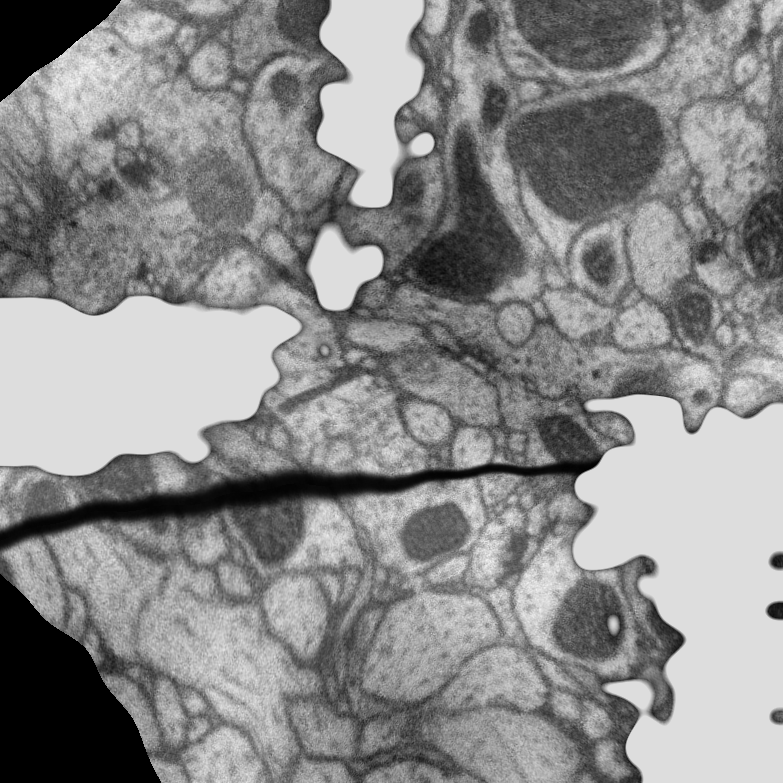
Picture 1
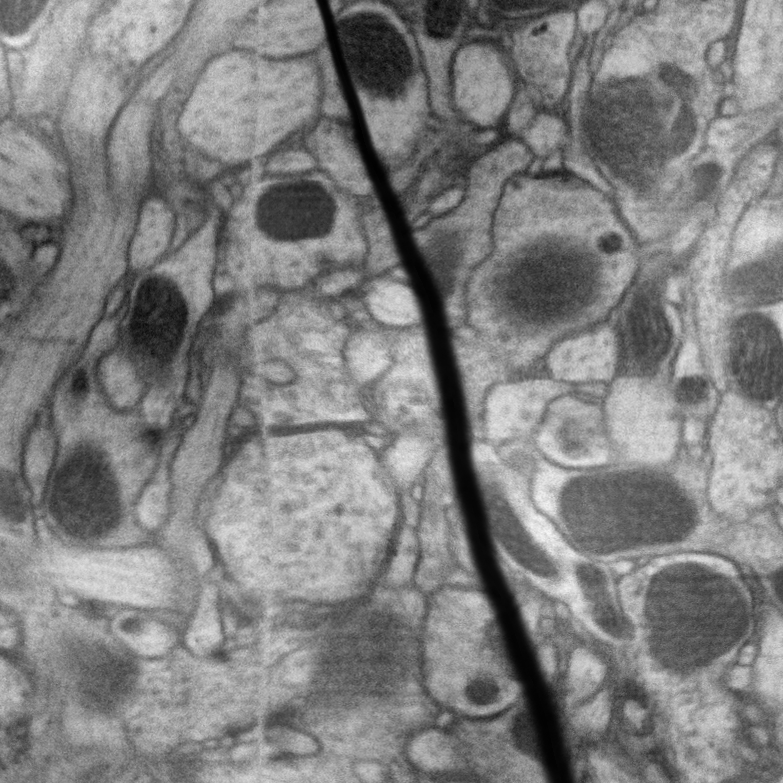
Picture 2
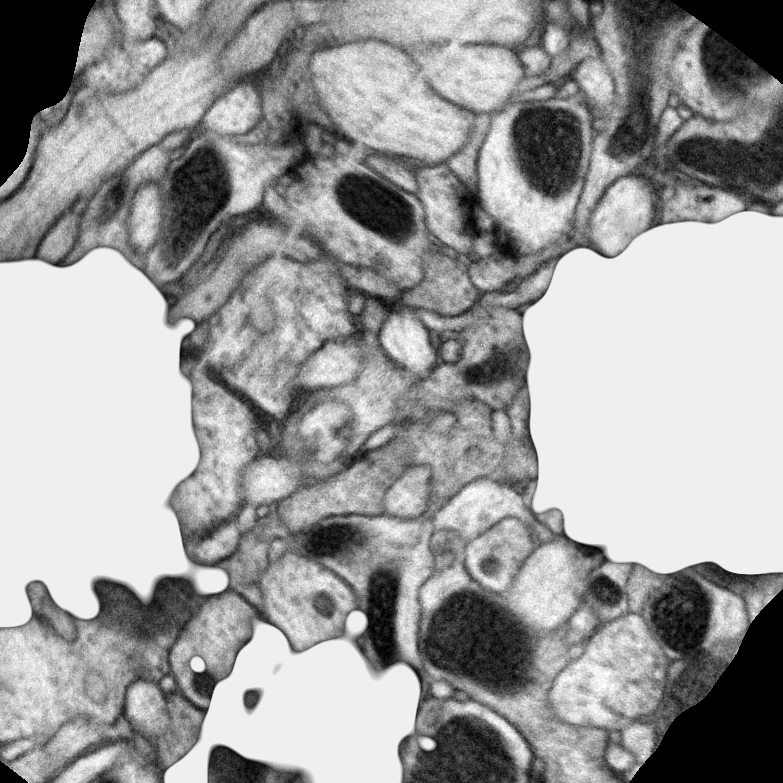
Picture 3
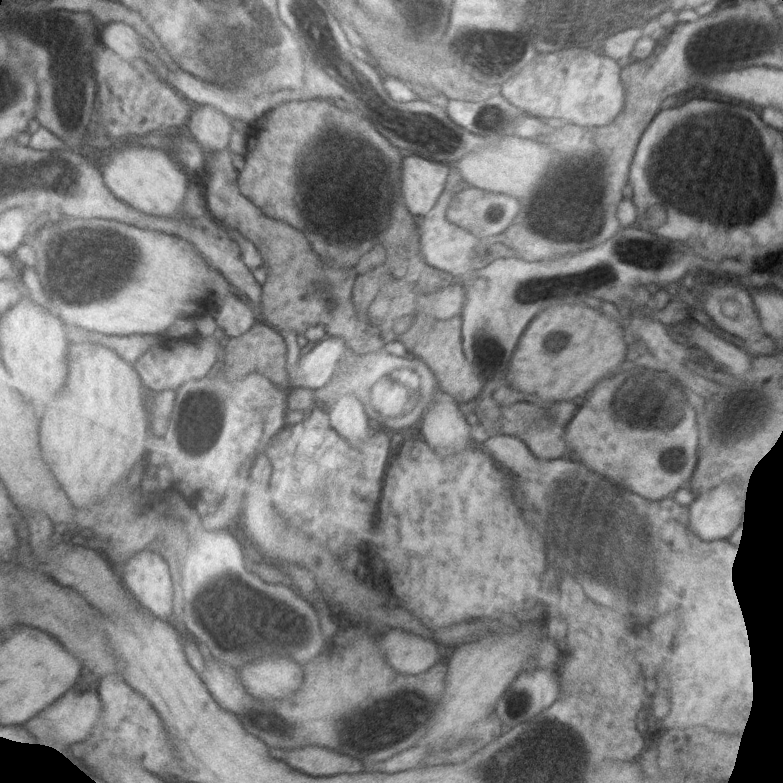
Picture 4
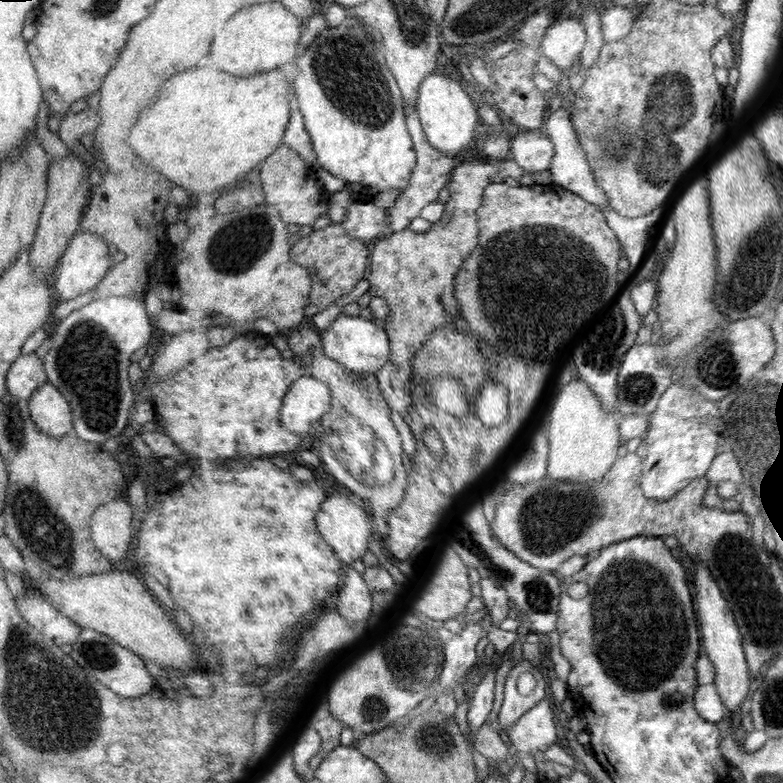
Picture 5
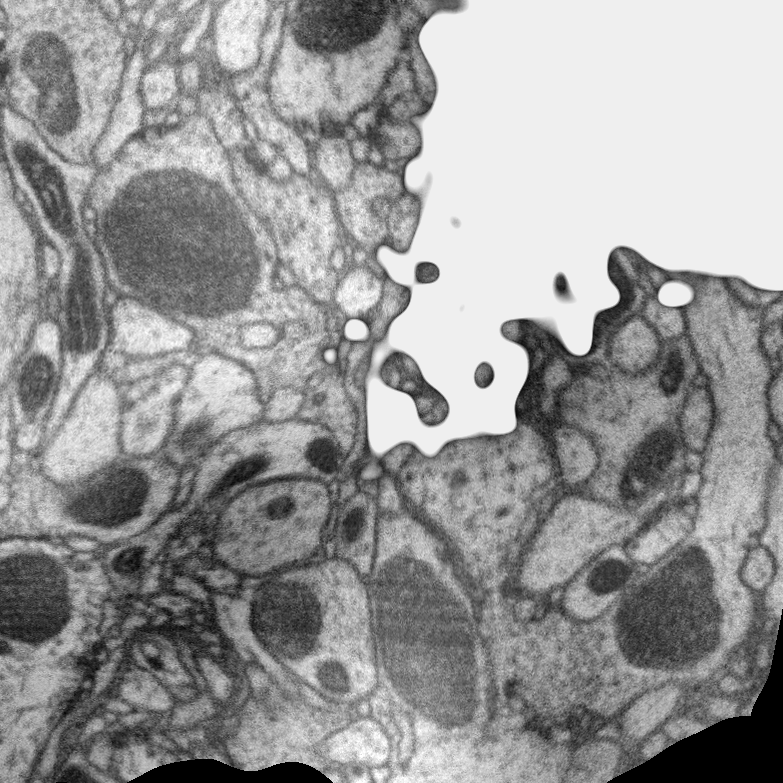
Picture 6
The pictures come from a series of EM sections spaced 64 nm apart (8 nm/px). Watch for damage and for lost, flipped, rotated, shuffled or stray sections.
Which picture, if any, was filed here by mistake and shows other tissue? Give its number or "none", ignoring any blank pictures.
none

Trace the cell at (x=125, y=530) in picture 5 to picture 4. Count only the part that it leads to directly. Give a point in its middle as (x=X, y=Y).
(x=408, y=654)

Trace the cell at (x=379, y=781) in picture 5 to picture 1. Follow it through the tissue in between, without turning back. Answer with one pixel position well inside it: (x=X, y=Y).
(x=209, y=64)

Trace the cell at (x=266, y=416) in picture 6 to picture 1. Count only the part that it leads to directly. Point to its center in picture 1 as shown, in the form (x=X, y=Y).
(x=518, y=320)

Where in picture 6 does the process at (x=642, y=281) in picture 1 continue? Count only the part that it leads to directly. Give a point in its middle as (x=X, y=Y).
(x=82, y=446)

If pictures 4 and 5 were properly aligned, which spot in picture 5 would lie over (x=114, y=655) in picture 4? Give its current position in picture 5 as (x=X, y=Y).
(x=3, y=263)

